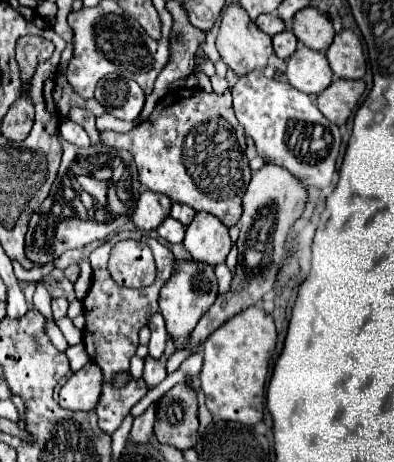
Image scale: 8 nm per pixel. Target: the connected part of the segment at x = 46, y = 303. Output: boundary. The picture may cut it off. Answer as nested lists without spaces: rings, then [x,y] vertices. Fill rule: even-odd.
[[[38,281],[38,285],[36,285],[36,293],[34,293],[34,299],[32,299],[32,303],[34,303],[34,307],[46,317],[46,319],[52,319],[52,311],[50,311],[50,301],[52,301],[52,297],[48,295],[48,291],[46,291],[46,287],[42,285],[42,281]]]

